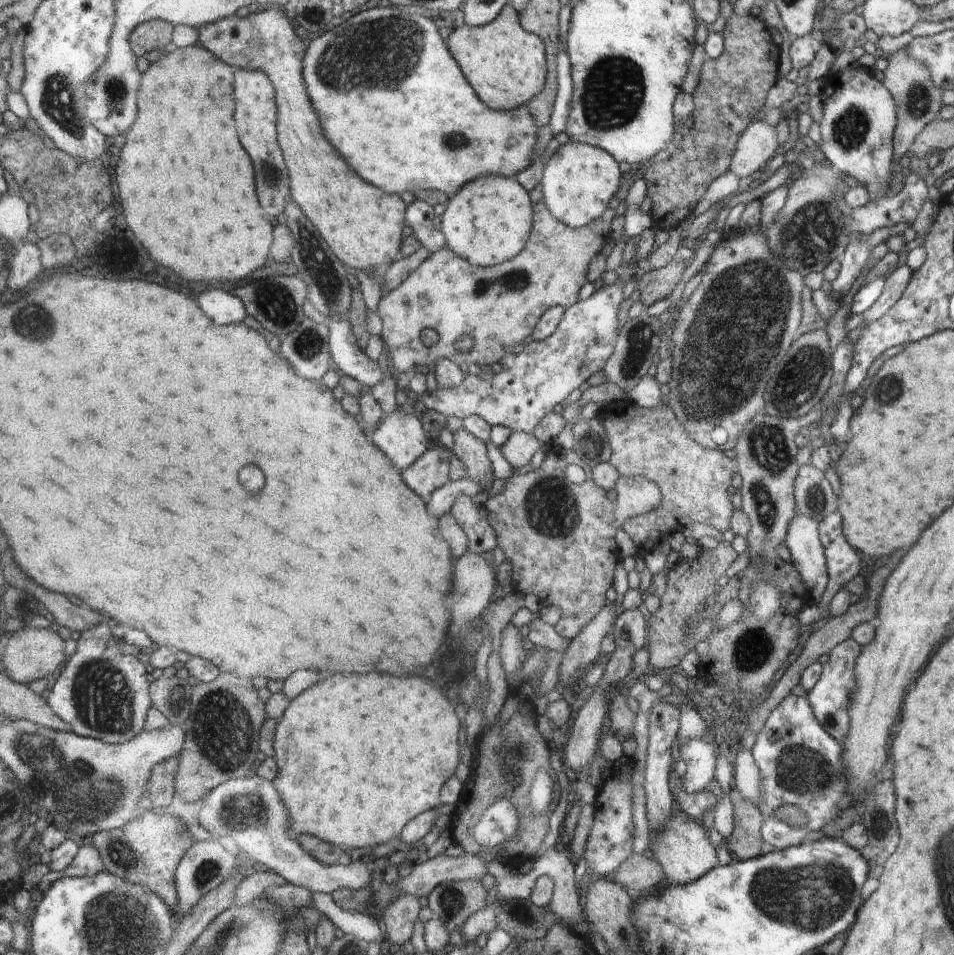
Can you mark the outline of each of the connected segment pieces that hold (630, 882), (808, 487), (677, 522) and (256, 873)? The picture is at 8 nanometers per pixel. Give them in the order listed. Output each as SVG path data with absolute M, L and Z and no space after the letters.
M632 853L611 876L620 886L634 892L652 890L665 877L660 863L648 853Z
M812 465L799 467L795 478L795 502L798 512L816 519L816 522L836 510L836 494L830 488L824 472Z
M666 397L662 406L658 408L644 408L638 406L628 398L613 401L606 405L605 411L599 414L600 421L605 428L605 434L611 447L611 457L609 463L615 467L619 474L624 476L644 476L653 484L658 486L662 496L661 504L654 512L647 513L646 516L635 517L626 523L625 529L634 538L634 542L643 546L650 553L669 534L676 534L683 531L685 526L696 526L696 522L704 522L708 526L714 526L716 530L724 532L731 525L732 504L728 496L730 488L730 478L734 472L730 468L730 460L724 456L723 451L706 450L700 446L696 439L687 433L683 423L676 418L672 408L667 404Z
M255 869L236 888L237 905L252 905L268 888L282 886L286 880L270 870Z

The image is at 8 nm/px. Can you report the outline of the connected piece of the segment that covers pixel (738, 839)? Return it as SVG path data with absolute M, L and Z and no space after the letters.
M738 788L730 790L730 800L734 812L734 832L725 844L735 860L745 861L756 858L766 851L766 843L761 836L764 816L758 807L744 797Z

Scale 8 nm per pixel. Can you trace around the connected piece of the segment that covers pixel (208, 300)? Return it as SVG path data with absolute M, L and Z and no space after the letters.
M212 290L206 292L206 296L202 294L200 304L220 324L240 324L248 316L244 302L236 294L228 294L224 290Z

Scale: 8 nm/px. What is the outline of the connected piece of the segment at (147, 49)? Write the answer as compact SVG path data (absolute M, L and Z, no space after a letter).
M162 19L144 22L131 36L136 54L146 57L152 50L164 49L168 44L173 44L174 26L174 23Z

